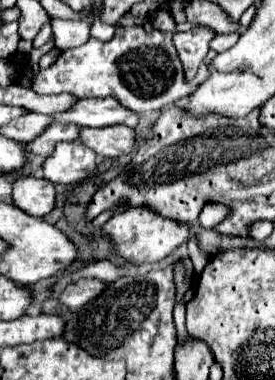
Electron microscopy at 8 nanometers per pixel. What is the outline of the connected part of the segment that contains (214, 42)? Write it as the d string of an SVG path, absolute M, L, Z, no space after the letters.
M235 31L235 33L229 33L229 35L215 35L213 39L211 39L211 43L209 43L209 47L213 49L213 51L217 51L217 53L221 53L221 51L225 51L229 45L235 45L237 43L237 39L239 39L239 31Z

